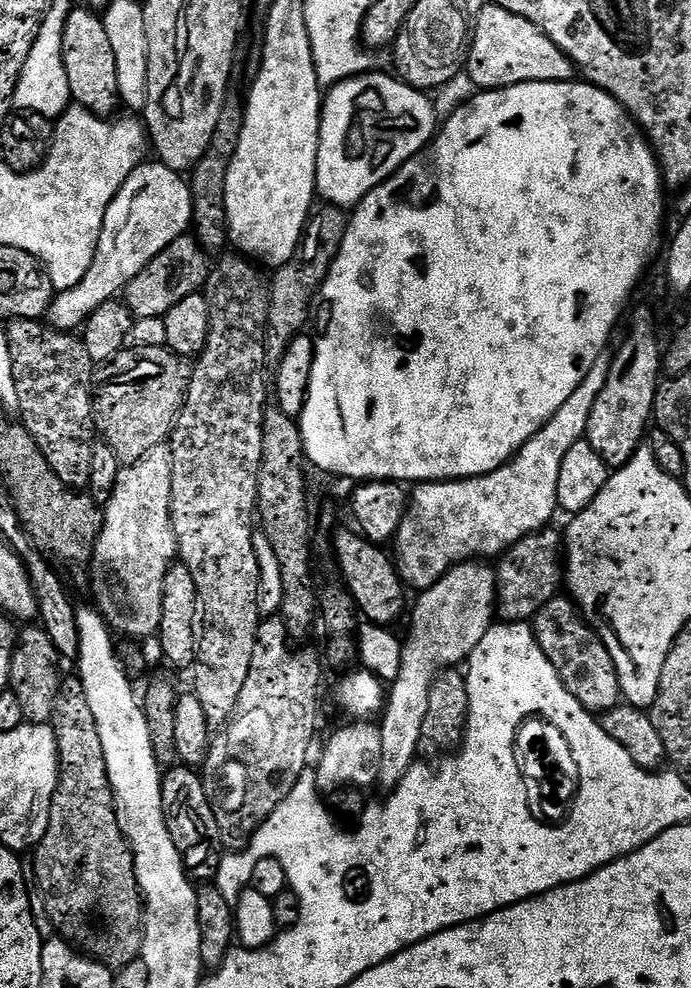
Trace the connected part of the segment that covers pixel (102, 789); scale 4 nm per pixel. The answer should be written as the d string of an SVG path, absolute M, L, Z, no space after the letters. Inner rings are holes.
M65 675L61 679L51 725L56 729L60 751L60 777L52 796L48 829L42 842L34 849L36 884L44 895L49 922L56 928L64 928L63 939L107 968L119 970L141 959L144 951L144 902L140 895L140 884L136 880L132 848L118 826L106 758L102 754L102 738L98 738L98 722L94 722L94 714L90 711L90 702L86 702L86 690L79 675Z

